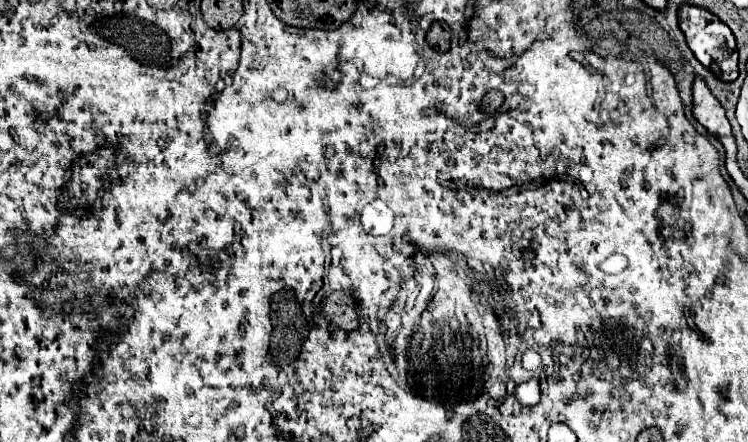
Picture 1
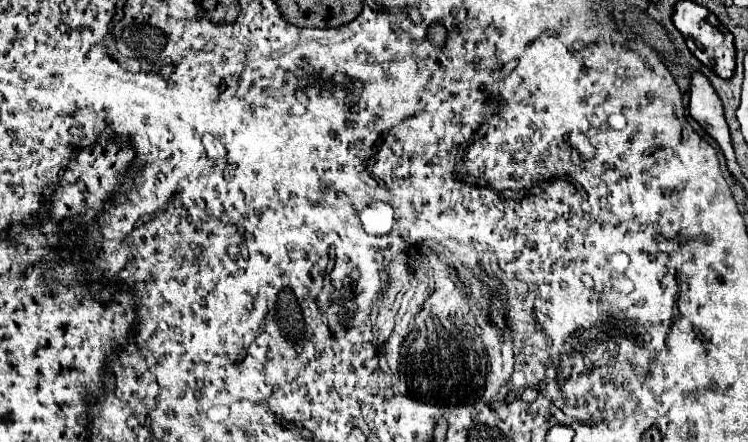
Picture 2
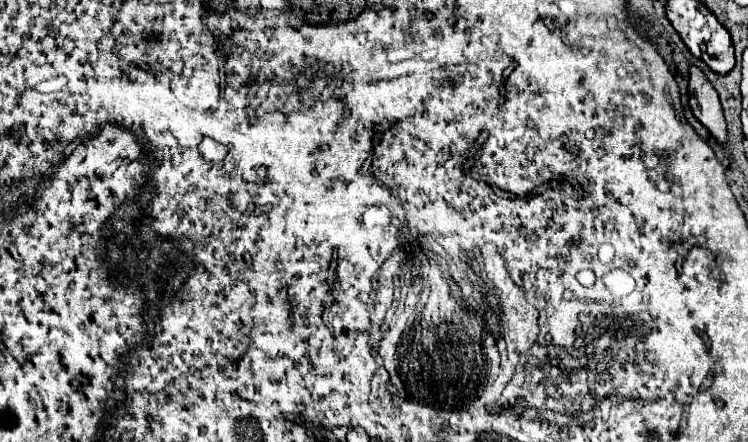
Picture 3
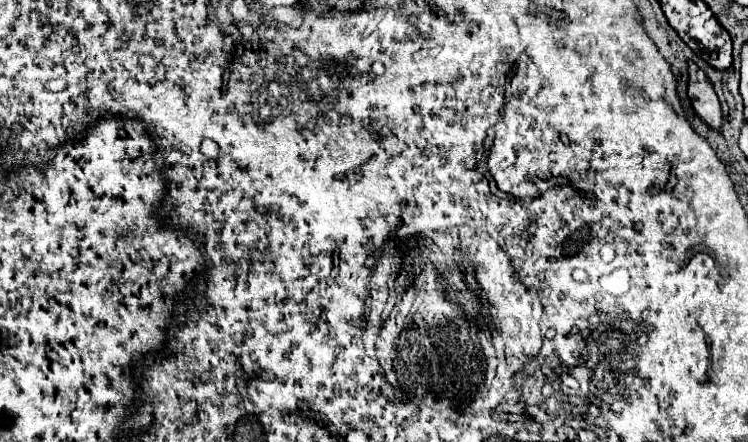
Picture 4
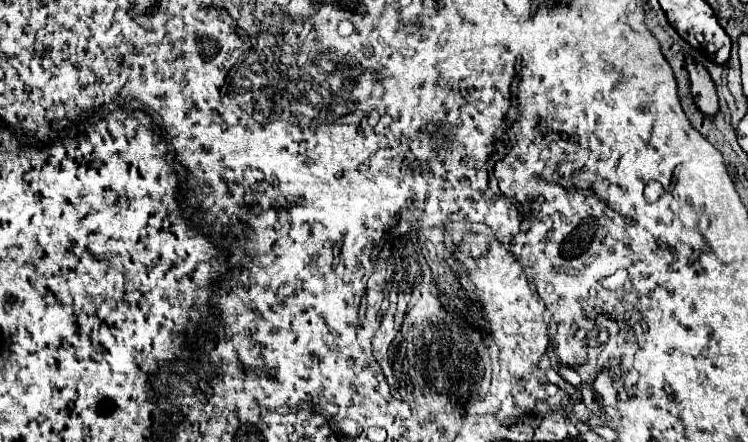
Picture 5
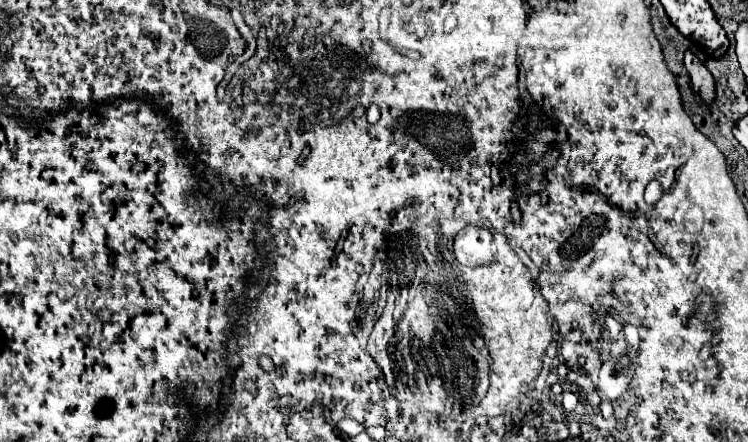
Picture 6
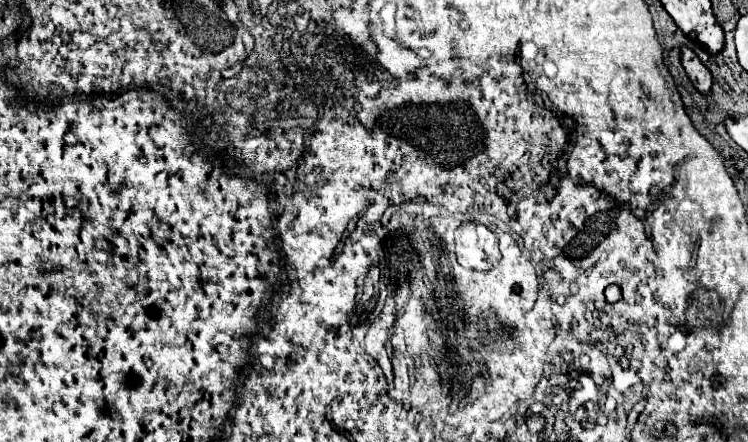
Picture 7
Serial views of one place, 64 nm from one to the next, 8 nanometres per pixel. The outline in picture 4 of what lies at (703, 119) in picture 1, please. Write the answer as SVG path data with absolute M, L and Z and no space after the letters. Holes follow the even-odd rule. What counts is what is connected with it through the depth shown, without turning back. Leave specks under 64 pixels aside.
M688 62L688 96L690 102L696 110L696 114L712 128L720 128L722 124L722 112L720 112L720 102L718 96L712 88L712 82L708 80L708 76L694 64Z

